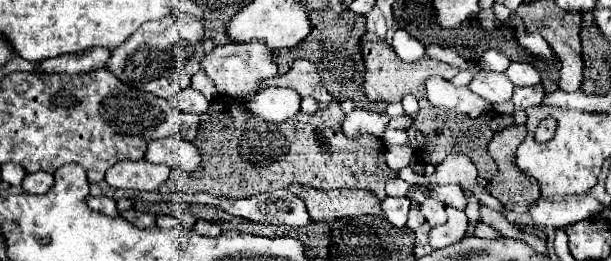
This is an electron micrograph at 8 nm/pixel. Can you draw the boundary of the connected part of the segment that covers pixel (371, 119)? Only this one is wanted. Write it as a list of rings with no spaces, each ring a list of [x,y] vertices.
[[[354,109],[352,113],[346,115],[342,129],[348,137],[358,137],[362,133],[370,133],[382,139],[386,127],[390,123],[390,117],[386,113],[372,113],[364,109]]]

